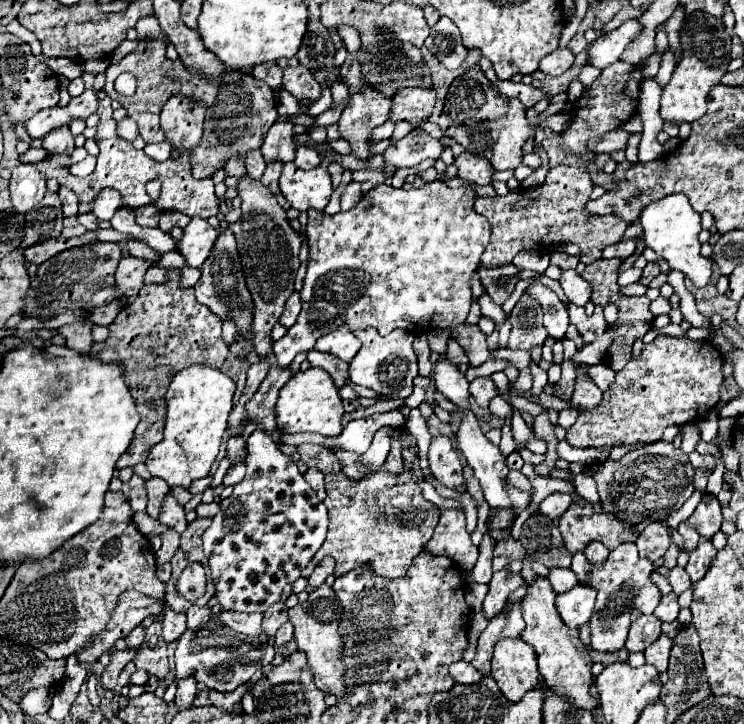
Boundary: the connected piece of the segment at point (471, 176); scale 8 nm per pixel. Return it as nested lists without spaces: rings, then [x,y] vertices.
[[[462,153],[460,157],[456,157],[456,167],[458,167],[458,177],[466,179],[470,183],[476,185],[490,185],[494,169],[488,163],[488,159],[480,159],[476,155],[470,153]]]

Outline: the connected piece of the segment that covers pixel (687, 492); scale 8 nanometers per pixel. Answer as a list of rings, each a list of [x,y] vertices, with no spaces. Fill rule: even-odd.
[[[666,441],[628,451],[620,461],[606,459],[598,473],[594,473],[604,511],[612,511],[618,519],[628,519],[628,523],[634,525],[644,519],[666,521],[672,511],[678,511],[684,501],[690,499],[694,491],[692,479],[694,467],[690,465],[688,455]]]

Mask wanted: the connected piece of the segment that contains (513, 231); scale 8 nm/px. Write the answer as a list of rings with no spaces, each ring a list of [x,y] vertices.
[[[560,165],[560,167],[554,167],[548,171],[546,175],[546,181],[536,187],[536,189],[520,189],[520,191],[510,191],[506,197],[478,197],[476,199],[476,213],[484,215],[490,225],[492,225],[492,239],[482,255],[482,265],[484,267],[496,267],[500,263],[510,263],[514,259],[516,253],[520,251],[540,251],[540,249],[554,249],[556,245],[560,243],[576,243],[580,249],[582,249],[582,255],[580,255],[580,261],[590,265],[598,259],[602,259],[602,251],[604,247],[608,245],[614,245],[618,241],[622,241],[624,237],[624,231],[626,231],[626,223],[624,219],[616,217],[616,215],[598,215],[596,219],[588,219],[588,213],[582,209],[588,199],[590,199],[590,191],[592,191],[592,179],[588,175],[588,171],[582,171],[578,167],[566,167],[566,165]]]

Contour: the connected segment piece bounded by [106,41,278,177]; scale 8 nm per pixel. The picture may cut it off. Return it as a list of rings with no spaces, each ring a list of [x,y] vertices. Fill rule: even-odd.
[[[138,41],[136,51],[126,55],[120,63],[110,65],[106,71],[106,93],[128,109],[130,117],[140,127],[140,137],[146,143],[164,141],[164,133],[160,129],[158,119],[164,103],[172,95],[184,95],[202,101],[206,105],[204,135],[192,151],[192,173],[196,177],[212,177],[212,173],[222,169],[232,155],[236,153],[244,155],[252,149],[260,149],[264,143],[264,135],[268,133],[268,127],[272,127],[272,123],[278,119],[276,95],[274,95],[276,91],[270,85],[266,85],[264,81],[252,77],[252,73],[246,73],[242,69],[228,69],[224,77],[216,77],[216,79],[208,79],[200,73],[192,73],[184,67],[180,59],[170,61],[166,57],[164,41]],[[120,71],[130,71],[138,81],[138,89],[132,97],[124,97],[114,89],[114,81],[120,75]]]

